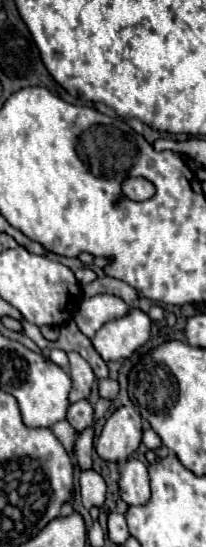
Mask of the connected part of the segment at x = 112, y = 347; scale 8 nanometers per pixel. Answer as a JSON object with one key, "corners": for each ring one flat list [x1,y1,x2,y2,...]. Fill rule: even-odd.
{"corners":[[132,308,126,316,106,322,92,338,92,344,106,362,124,360,146,344,150,338,150,326,152,320,148,314,144,314,140,308]]}

